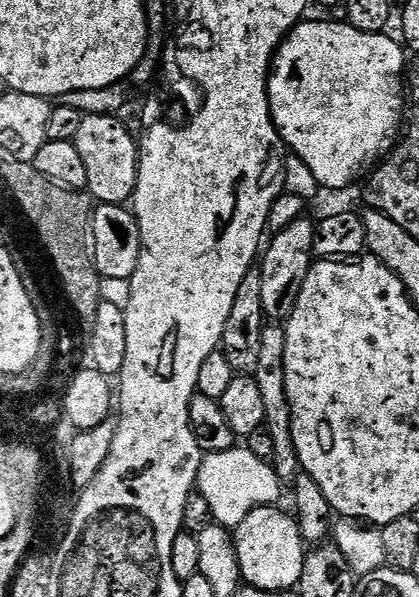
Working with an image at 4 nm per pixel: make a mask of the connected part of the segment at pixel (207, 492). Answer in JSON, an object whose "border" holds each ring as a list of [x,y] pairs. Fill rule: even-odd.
{"border":[[[235,446],[226,452],[210,452],[201,461],[196,491],[205,499],[209,513],[216,523],[233,530],[251,514],[251,510],[273,506],[281,496],[283,482],[268,459],[260,460],[253,452]]]}

